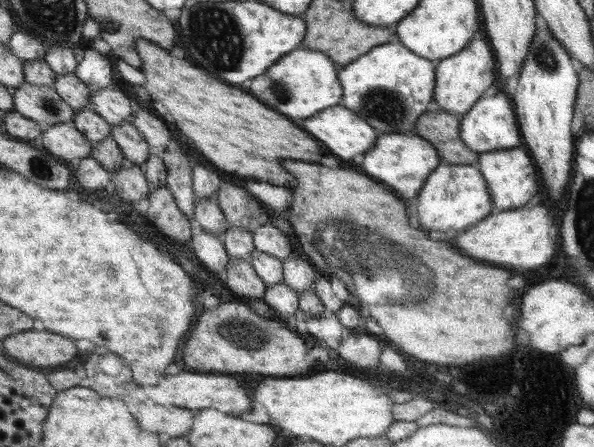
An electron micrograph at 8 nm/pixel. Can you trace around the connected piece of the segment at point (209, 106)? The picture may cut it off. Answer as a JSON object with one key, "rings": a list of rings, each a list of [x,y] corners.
{"rings":[[[149,39],[137,40],[137,51],[142,58],[142,87],[154,103],[161,102],[167,108],[175,120],[174,128],[181,130],[195,144],[195,150],[219,170],[293,188],[295,178],[279,166],[277,156],[305,162],[319,162],[323,156],[321,144],[311,138],[311,134],[295,126],[283,114],[267,108],[251,94],[223,84],[205,70],[169,54]]]}

